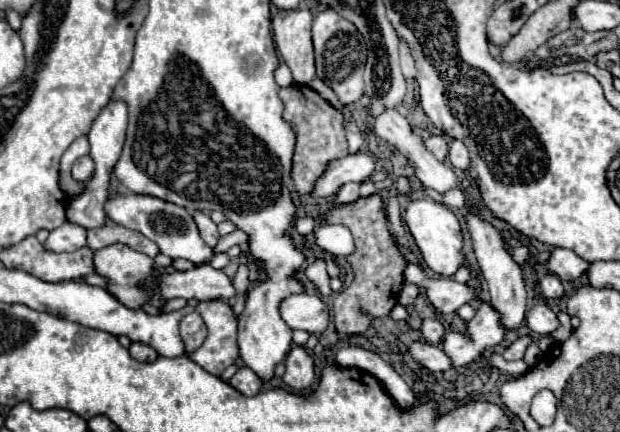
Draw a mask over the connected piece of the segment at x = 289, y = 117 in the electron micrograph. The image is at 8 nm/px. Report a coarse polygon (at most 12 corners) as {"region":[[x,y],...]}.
{"region":[[309,86],[281,88],[299,194],[349,154],[343,116]]}

